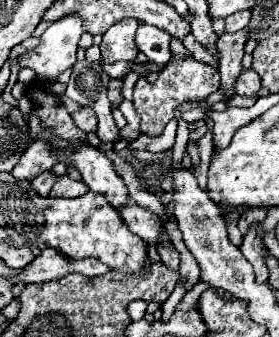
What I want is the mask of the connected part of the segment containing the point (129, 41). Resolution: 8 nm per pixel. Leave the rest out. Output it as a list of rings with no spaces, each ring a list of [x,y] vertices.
[[[121,20],[119,24],[113,24],[113,28],[103,34],[103,40],[99,44],[101,62],[115,64],[119,60],[135,60],[139,54],[135,46],[135,30],[137,20]]]

